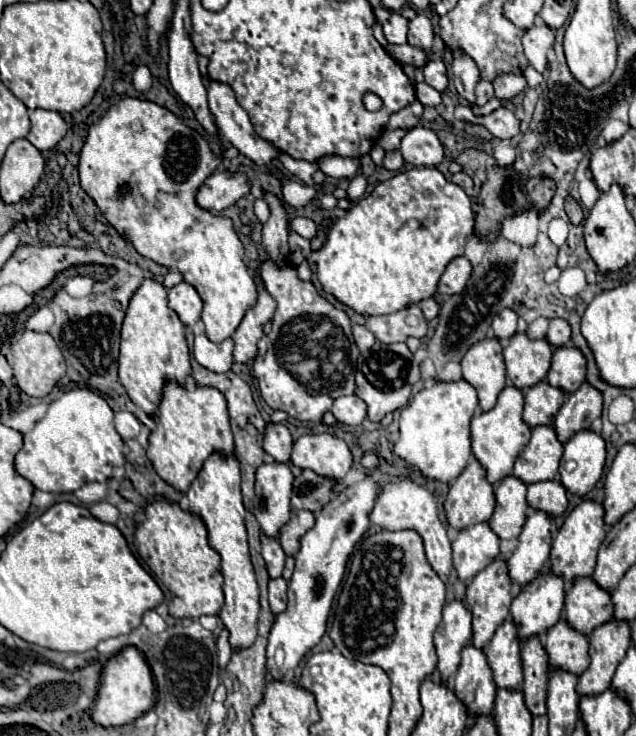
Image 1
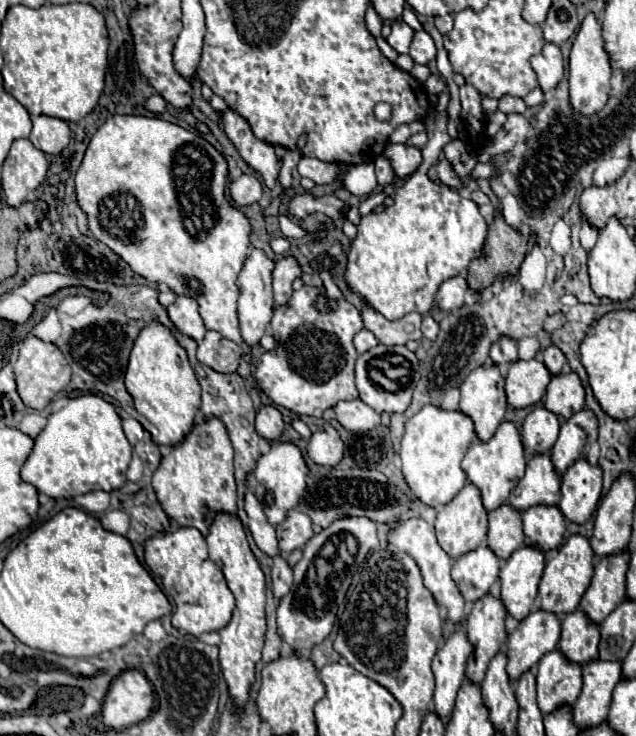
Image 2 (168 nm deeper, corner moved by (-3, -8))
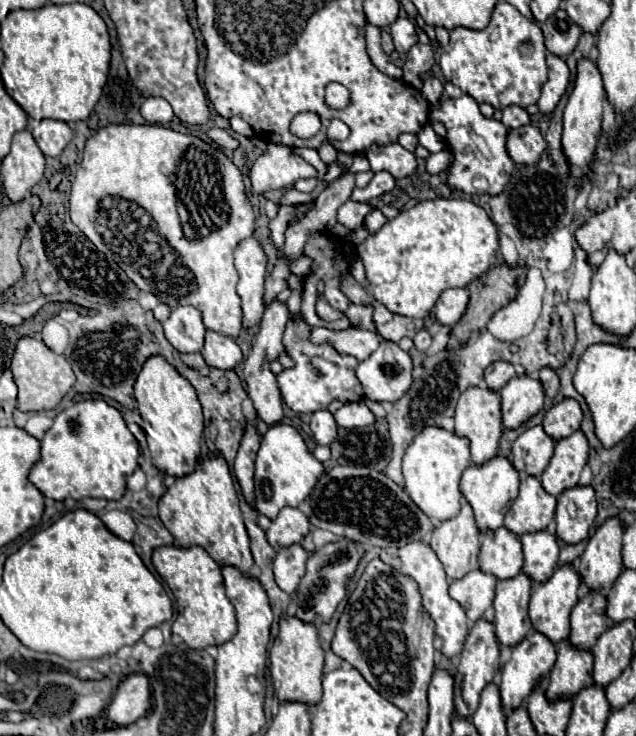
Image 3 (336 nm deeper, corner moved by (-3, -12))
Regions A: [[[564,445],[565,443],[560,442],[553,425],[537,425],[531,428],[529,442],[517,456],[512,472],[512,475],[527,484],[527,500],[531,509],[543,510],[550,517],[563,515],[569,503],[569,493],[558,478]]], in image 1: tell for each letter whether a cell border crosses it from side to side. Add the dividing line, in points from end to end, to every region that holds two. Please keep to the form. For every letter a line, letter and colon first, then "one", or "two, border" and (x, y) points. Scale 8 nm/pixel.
A: two, border (557, 478), (537, 480), (527, 485)

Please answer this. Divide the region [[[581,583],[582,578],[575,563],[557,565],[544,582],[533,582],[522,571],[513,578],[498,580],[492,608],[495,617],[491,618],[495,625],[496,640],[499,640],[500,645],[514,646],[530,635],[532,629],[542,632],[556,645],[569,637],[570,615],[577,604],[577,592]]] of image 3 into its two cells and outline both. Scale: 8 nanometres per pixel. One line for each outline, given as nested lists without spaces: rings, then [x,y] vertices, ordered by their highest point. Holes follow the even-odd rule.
[[[575,563],[557,565],[549,579],[544,580],[544,582],[533,582],[528,605],[528,619],[531,620],[532,629],[542,632],[548,640],[556,645],[569,637],[570,615],[577,604],[577,592],[579,592],[581,583],[582,578]]]
[[[522,572],[496,582],[496,592],[491,621],[495,625],[496,640],[500,645],[514,646],[530,635],[531,620],[528,619],[528,605],[533,581]]]

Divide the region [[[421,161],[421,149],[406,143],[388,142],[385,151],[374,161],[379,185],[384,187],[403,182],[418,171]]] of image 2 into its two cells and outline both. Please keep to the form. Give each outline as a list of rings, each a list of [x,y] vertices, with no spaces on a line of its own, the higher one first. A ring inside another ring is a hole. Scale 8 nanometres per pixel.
[[[388,142],[382,156],[385,156],[393,167],[396,181],[401,183],[408,179],[415,171],[418,171],[422,161],[421,149],[409,146],[406,143]]]
[[[379,155],[379,157],[374,161],[376,178],[379,185],[382,187],[388,186],[389,184],[395,184],[395,172],[393,167],[389,163],[389,160],[385,156]]]

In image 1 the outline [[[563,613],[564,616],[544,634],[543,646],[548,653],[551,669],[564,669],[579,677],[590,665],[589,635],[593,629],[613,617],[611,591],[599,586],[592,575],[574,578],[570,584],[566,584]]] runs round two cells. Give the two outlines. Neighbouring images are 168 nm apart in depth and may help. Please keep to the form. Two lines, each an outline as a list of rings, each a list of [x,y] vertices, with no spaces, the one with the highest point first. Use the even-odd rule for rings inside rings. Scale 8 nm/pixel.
[[[592,575],[574,578],[566,584],[563,613],[572,628],[591,635],[593,629],[613,617],[611,591],[599,586]]]
[[[563,617],[543,636],[551,669],[564,669],[580,676],[590,665],[589,635],[578,632]]]

